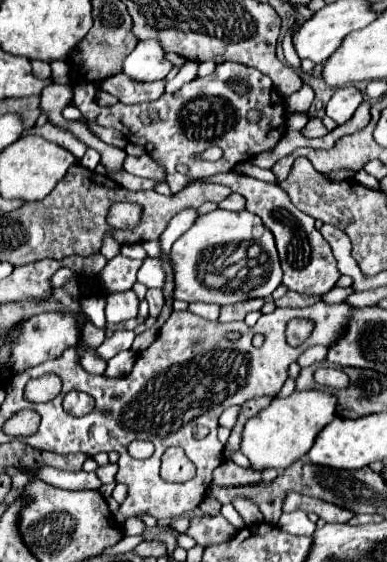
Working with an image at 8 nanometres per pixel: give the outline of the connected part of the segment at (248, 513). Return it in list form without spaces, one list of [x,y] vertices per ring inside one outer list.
[[[235,499],[235,501],[233,501],[233,507],[235,507],[237,513],[243,517],[245,525],[255,525],[255,523],[261,523],[261,521],[263,521],[263,515],[259,513],[257,505],[251,503],[249,499],[241,499],[241,501]]]

